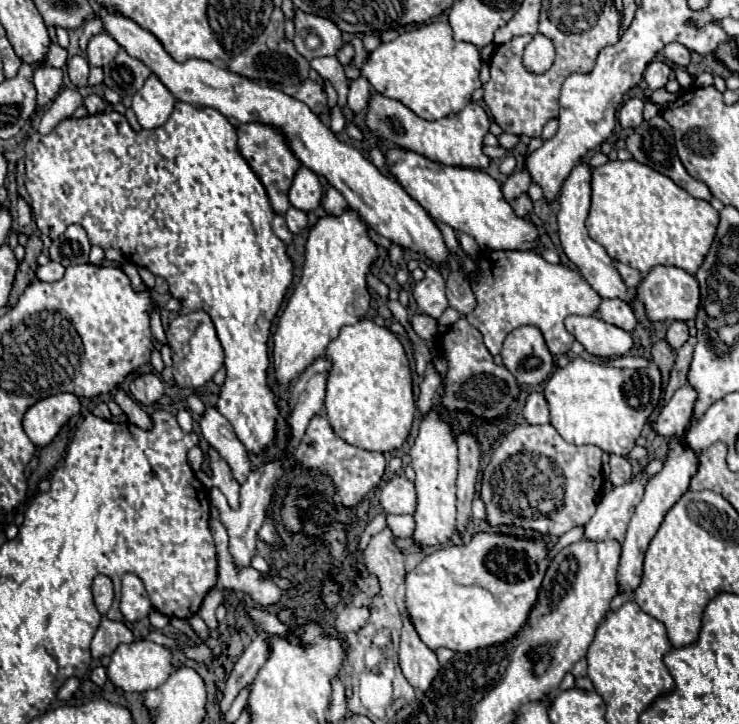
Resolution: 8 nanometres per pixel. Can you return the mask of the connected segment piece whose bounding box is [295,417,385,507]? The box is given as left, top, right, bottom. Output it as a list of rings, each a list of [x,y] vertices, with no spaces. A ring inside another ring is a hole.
[[[325,417],[311,419],[311,423],[301,439],[301,447],[297,447],[297,451],[295,451],[295,459],[299,465],[303,465],[303,469],[329,473],[335,483],[335,489],[337,489],[337,493],[333,495],[333,503],[341,503],[345,507],[357,505],[381,481],[381,477],[385,473],[383,453],[371,453],[371,451],[359,449],[355,445],[349,445],[333,431],[333,427],[329,425],[329,421]]]

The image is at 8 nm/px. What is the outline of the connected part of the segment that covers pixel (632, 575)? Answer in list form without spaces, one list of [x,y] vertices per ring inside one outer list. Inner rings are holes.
[[[673,437],[669,441],[669,451],[663,459],[663,469],[649,477],[647,485],[645,485],[645,495],[641,499],[641,503],[637,505],[629,527],[627,527],[627,535],[623,541],[623,551],[621,551],[621,565],[619,565],[619,591],[621,593],[633,593],[639,587],[639,581],[643,577],[643,557],[647,551],[647,545],[651,543],[651,537],[657,533],[659,525],[663,523],[663,517],[667,515],[667,511],[679,501],[679,497],[689,489],[689,479],[695,473],[695,465],[697,465],[697,453],[687,449],[681,441],[681,437]]]

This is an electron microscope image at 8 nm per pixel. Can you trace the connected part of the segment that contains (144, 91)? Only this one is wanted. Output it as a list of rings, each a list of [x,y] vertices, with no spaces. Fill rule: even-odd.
[[[151,75],[145,85],[133,95],[133,111],[143,129],[155,129],[167,121],[175,105],[173,93]]]

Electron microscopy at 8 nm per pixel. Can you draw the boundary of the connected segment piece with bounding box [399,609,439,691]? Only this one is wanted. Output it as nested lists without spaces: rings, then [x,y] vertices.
[[[403,609],[403,629],[399,645],[399,665],[405,679],[419,691],[427,691],[435,673],[439,671],[439,661],[433,649],[429,649],[417,635],[409,615]]]

